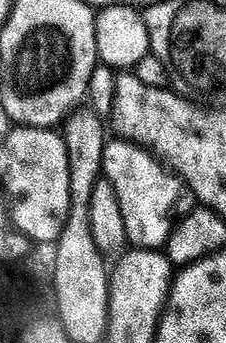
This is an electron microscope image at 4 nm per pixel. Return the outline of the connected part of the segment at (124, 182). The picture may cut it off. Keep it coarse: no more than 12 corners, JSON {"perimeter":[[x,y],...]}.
{"perimeter":[[135,142],[105,145],[127,241],[159,251],[185,183]]}

